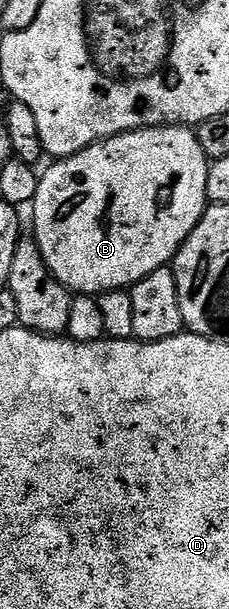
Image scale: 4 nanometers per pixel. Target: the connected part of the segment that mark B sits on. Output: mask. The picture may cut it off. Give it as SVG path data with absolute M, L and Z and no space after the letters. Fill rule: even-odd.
M159 125L149 129L135 129L129 133L119 133L117 137L88 145L74 155L53 160L51 164L52 166L45 173L39 174L38 191L30 206L32 225L36 228L34 240L37 247L42 251L42 259L48 270L52 272L55 281L62 283L76 295L99 295L115 289L128 291L131 290L133 285L138 284L142 279L146 279L146 275L150 275L150 271L158 271L171 266L172 262L176 260L182 243L186 243L190 231L194 231L194 227L198 227L205 209L210 204L206 195L206 175L208 174L210 159L202 151L195 132L182 125Z

